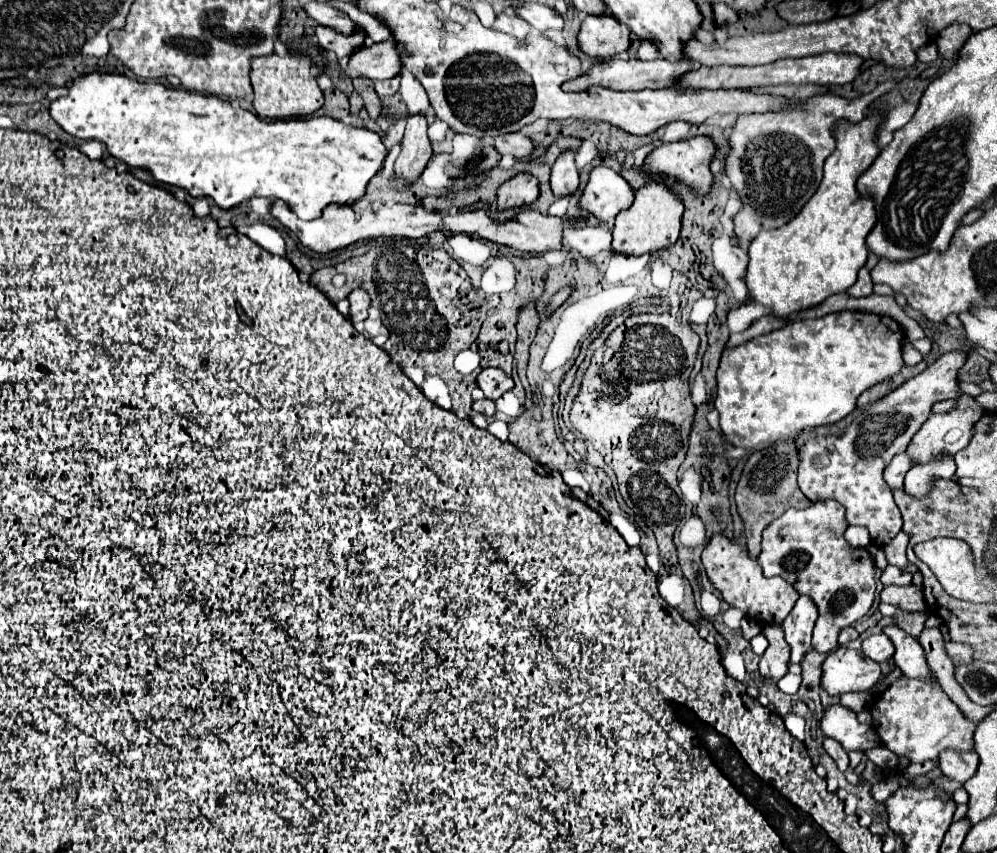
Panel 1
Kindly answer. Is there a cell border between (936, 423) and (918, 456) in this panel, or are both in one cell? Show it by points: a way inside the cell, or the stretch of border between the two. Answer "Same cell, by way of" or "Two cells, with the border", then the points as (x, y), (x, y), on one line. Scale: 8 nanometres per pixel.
Same cell, by way of (929, 439)

